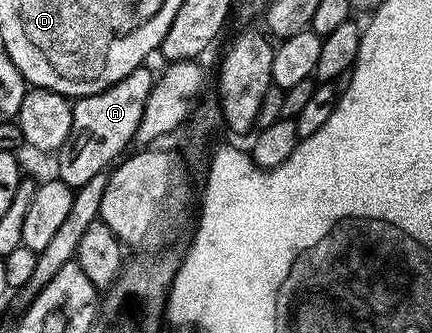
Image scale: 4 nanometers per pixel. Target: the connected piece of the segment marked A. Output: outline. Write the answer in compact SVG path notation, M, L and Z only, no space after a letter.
M148 69L132 71L120 83L73 102L70 139L57 154L57 180L76 190L88 183L92 175L107 172L131 148L136 127L140 127L140 115L144 115L144 103L148 103L148 95L154 90L156 77Z

